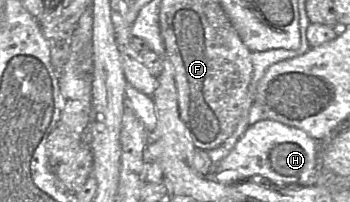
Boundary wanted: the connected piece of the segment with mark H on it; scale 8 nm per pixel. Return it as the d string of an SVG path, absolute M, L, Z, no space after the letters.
M265 119L250 125L231 152L214 165L216 172L234 171L240 179L259 178L279 186L315 185L317 144L317 140L301 129Z

